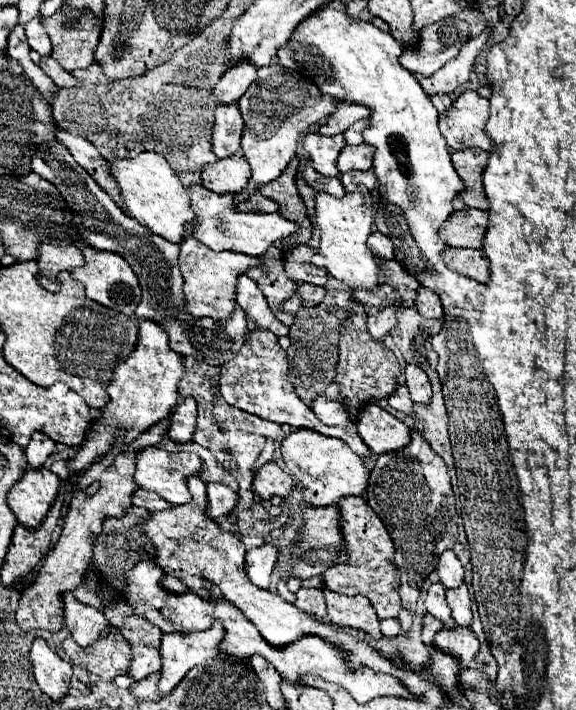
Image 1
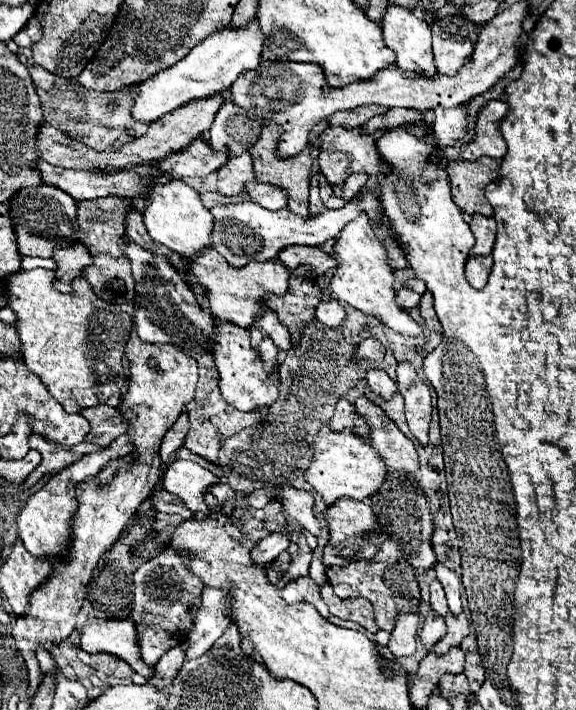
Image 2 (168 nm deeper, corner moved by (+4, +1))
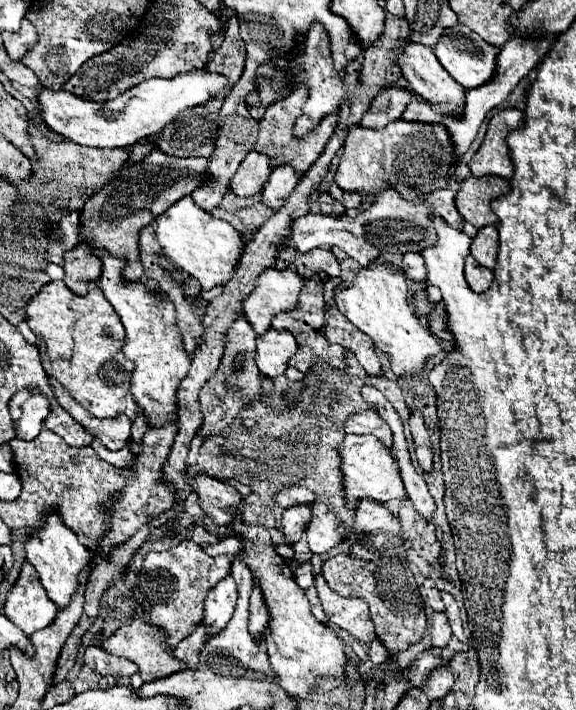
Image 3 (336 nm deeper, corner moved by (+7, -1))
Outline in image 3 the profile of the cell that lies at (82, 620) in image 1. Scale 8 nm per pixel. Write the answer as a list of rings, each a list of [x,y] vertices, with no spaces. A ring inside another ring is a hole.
[[[142,607],[138,609],[138,619],[136,621],[132,619],[130,623],[122,625],[108,641],[102,641],[100,647],[110,655],[118,655],[118,657],[126,657],[126,659],[134,661],[146,683],[162,679],[162,677],[170,677],[170,675],[186,669],[186,665],[182,665],[174,657],[172,649],[166,649],[166,645],[162,645],[162,629],[158,629],[158,625],[150,625],[150,621],[144,619],[144,609]]]

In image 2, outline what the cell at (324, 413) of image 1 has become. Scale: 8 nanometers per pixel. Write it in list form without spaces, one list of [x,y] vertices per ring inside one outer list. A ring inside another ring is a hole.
[[[339,399],[337,407],[335,407],[335,413],[333,413],[331,421],[327,423],[327,427],[329,427],[331,431],[353,429],[355,433],[359,433],[359,435],[363,435],[363,437],[369,433],[369,425],[357,415],[355,407],[353,407],[349,401],[345,401],[345,399]]]

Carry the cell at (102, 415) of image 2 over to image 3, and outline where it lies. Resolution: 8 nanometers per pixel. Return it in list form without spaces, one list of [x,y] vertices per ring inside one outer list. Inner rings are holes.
[[[50,377],[50,385],[54,389],[58,405],[64,411],[68,411],[84,429],[90,429],[90,435],[98,437],[106,449],[116,451],[128,443],[128,433],[130,433],[130,425],[132,425],[132,421],[128,417],[98,419],[90,411],[82,409],[82,405],[78,405],[78,401],[74,401],[72,397],[64,397],[64,389],[62,389],[60,381],[54,381],[54,377]]]

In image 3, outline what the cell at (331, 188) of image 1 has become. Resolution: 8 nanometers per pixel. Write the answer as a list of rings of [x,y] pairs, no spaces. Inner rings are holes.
[[[320,193],[320,209],[324,215],[344,215],[346,207],[330,197],[330,193]]]

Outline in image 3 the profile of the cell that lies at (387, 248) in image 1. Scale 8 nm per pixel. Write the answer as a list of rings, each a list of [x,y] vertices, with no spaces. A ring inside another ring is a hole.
[[[418,253],[402,255],[402,271],[412,281],[426,281],[426,265],[422,261],[422,255]]]

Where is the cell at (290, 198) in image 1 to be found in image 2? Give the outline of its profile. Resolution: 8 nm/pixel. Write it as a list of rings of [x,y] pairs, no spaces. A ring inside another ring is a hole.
[[[267,125],[261,131],[261,137],[257,139],[257,143],[249,149],[251,157],[253,157],[253,169],[255,169],[255,179],[259,183],[275,183],[275,187],[281,187],[287,191],[287,209],[301,215],[301,217],[309,217],[309,209],[307,209],[307,199],[309,199],[309,171],[311,171],[311,147],[305,147],[299,155],[291,157],[291,159],[277,159],[277,139],[281,135],[281,129],[275,125]]]

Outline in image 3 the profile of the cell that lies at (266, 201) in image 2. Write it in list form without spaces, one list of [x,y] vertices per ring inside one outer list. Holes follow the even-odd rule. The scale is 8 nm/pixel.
[[[290,165],[274,167],[268,183],[262,189],[264,205],[268,205],[272,209],[280,209],[300,179],[302,179],[302,173],[294,171],[294,167],[290,167]]]

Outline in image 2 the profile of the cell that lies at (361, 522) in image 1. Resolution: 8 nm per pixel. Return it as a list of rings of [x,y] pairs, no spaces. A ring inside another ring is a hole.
[[[381,533],[381,545],[379,545],[379,551],[375,553],[375,557],[359,559],[359,561],[345,565],[345,567],[329,567],[327,577],[339,597],[369,599],[375,607],[375,621],[377,621],[379,629],[385,629],[385,631],[393,631],[395,619],[403,609],[413,611],[413,609],[419,609],[419,603],[421,603],[419,583],[415,579],[411,565],[401,559],[397,545],[383,533]]]

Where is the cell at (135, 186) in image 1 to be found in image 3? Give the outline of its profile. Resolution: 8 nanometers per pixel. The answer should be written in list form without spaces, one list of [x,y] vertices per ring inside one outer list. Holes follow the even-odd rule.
[[[184,197],[178,203],[174,203],[162,217],[156,217],[156,237],[164,249],[166,255],[172,257],[172,261],[200,281],[204,291],[210,291],[218,285],[226,287],[228,281],[234,277],[234,271],[240,263],[240,257],[244,253],[246,241],[244,237],[226,221],[212,217],[210,213],[202,211],[192,197]]]

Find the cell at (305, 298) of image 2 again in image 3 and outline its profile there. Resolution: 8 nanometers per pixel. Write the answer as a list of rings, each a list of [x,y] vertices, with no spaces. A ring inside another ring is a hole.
[[[318,273],[314,275],[312,279],[306,281],[302,293],[300,293],[300,303],[298,303],[298,309],[294,311],[286,311],[286,313],[280,313],[278,317],[274,317],[272,325],[274,329],[286,329],[290,331],[294,337],[296,337],[296,343],[298,343],[298,351],[296,355],[290,359],[290,367],[296,367],[298,371],[302,373],[308,373],[312,369],[312,365],[316,365],[318,361],[326,361],[330,367],[338,367],[340,371],[346,371],[348,363],[346,363],[346,349],[344,347],[338,347],[334,349],[334,345],[330,345],[324,337],[324,297],[322,297],[322,289],[324,289],[324,279],[328,279],[326,273]]]

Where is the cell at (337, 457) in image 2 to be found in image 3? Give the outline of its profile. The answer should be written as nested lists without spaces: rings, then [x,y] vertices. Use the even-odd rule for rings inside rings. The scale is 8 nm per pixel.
[[[346,435],[344,443],[340,447],[340,457],[342,457],[348,509],[354,509],[356,503],[366,497],[372,497],[382,503],[390,501],[390,499],[406,499],[398,463],[394,461],[390,449],[384,447],[374,435]]]

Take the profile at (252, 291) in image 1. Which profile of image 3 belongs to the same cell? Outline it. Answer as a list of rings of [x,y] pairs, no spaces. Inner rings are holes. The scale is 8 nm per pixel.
[[[268,329],[262,337],[262,343],[256,343],[256,365],[262,375],[276,377],[282,375],[288,367],[290,357],[296,353],[296,341],[290,331]]]

